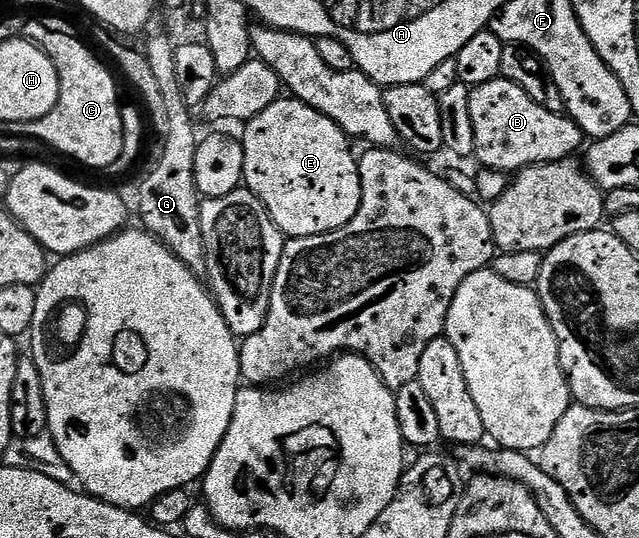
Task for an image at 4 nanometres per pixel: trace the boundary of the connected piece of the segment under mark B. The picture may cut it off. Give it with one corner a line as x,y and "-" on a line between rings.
498,76
489,83
481,83
471,89
469,99
469,116
473,118
473,139
475,140
476,162
480,161
483,169
496,169
499,173
514,174
530,165
548,165
550,161
566,161
582,150
585,138
579,130
579,124
563,113
554,113
541,107
517,83
509,83
503,76

